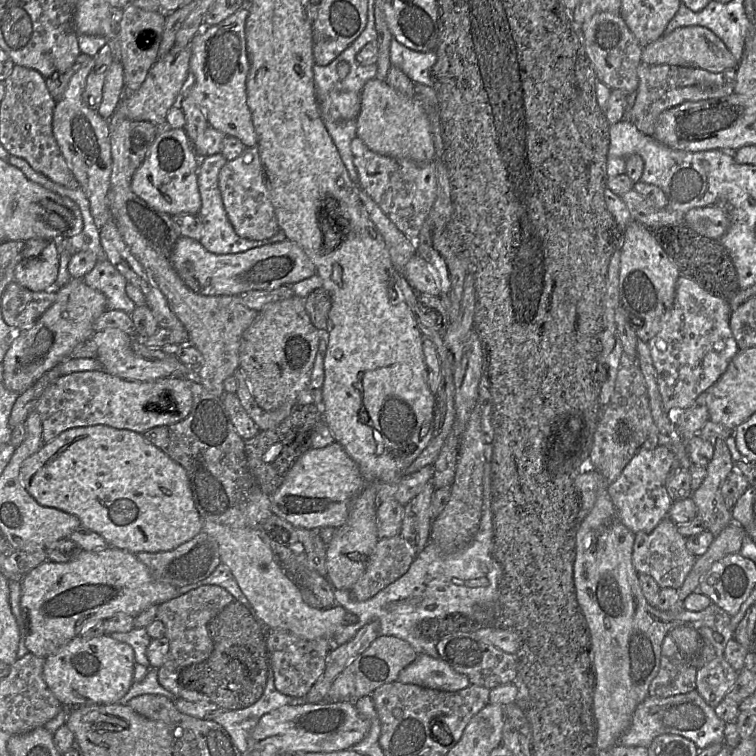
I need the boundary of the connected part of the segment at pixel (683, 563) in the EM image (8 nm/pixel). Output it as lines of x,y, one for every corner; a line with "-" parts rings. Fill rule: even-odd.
669,517
663,519
651,532
635,534
632,559
636,572
650,575
661,588
679,589
692,569
696,556
686,546
686,537
681,535

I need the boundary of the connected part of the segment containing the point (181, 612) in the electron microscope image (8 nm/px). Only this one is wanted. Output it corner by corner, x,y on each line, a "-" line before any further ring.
203,585
185,594
159,604
157,619
165,625
165,636
170,650
163,665
158,668
158,681
163,688
176,698
189,702
213,703
195,691
187,690
179,684
179,675
187,667
206,661
213,651
213,641
209,634
210,621
229,603
235,601
226,589
218,585

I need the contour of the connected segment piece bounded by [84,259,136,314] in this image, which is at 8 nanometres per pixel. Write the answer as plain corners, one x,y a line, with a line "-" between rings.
108,259
97,261
84,276
84,281
105,295
108,310
121,310
128,314
134,311
136,305
126,293
127,281

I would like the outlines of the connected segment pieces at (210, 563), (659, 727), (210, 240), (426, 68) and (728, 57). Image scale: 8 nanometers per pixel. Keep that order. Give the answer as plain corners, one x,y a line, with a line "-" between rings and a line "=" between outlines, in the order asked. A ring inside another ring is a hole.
203,530
172,550
156,553
138,552
135,554
148,567
154,579
175,587
183,587
207,578
221,563
217,540
=
696,689
665,698
648,695
635,709
631,724
620,737
619,743
648,748
653,739
661,734
678,734
693,741
700,750
712,743
724,743
726,724
=
221,153
206,156
204,158
200,158
199,160
197,170
198,187
201,196
201,208
199,215
203,222
202,237
199,240
200,243
211,253
233,254
286,240
287,237
282,229
271,238
259,241
249,240
237,235
228,219
218,184
219,172
227,161
228,160
=
392,39
390,43
391,64
401,69
413,83
433,86
431,70
437,61
436,51
418,52
=
702,26
679,28
643,47
641,62
649,65
673,65
699,67
713,73
726,69
736,69
739,61
735,59
724,42
711,30

